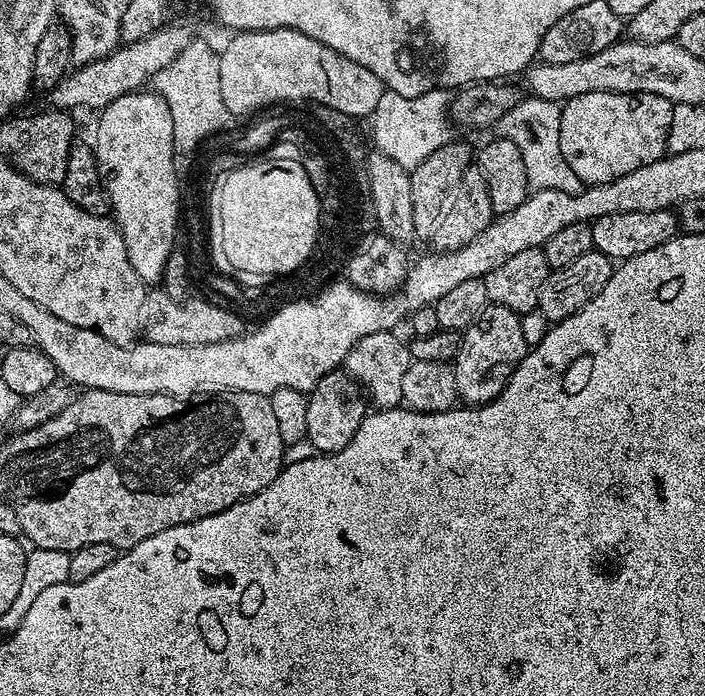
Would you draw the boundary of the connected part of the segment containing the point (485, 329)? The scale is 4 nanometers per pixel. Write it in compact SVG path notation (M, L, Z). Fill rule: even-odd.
M489 302L469 328L465 328L452 364L457 397L465 405L489 404L502 394L514 370L526 358L529 345L522 335L521 313Z

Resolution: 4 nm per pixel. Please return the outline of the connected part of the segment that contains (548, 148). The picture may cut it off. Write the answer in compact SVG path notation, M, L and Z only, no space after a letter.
M534 95L522 98L514 110L502 114L502 118L494 126L499 139L514 142L522 153L522 163L526 165L526 178L532 190L562 190L562 194L578 194L586 185L583 180L570 170L570 162L562 158L562 150L558 143L560 127L560 108L557 101L538 99Z

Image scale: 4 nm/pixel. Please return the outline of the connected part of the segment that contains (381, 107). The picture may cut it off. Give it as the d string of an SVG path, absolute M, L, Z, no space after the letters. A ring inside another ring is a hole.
M445 89L430 90L426 94L418 94L418 98L402 98L402 94L384 91L378 98L378 106L374 106L370 117L372 123L372 140L375 151L386 154L386 158L394 158L398 166L409 170L418 167L434 150L453 139L453 121L450 119L450 96Z

